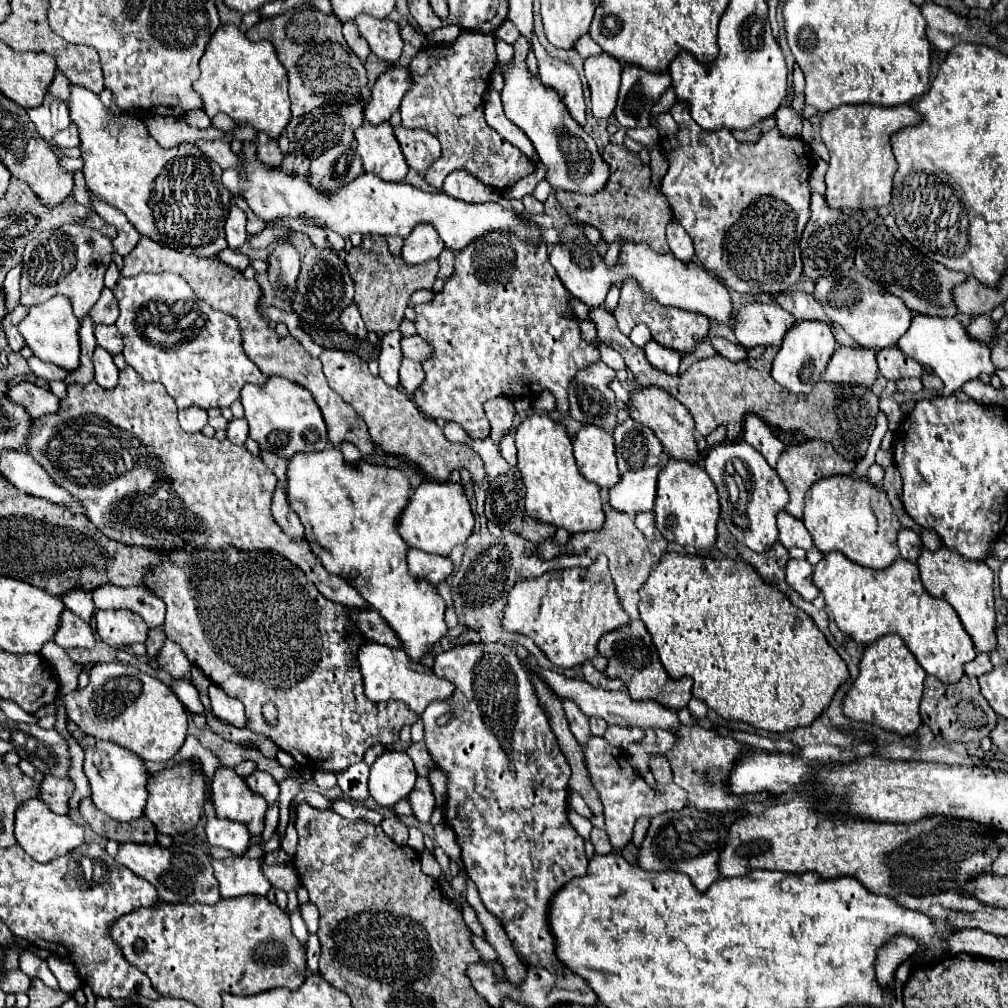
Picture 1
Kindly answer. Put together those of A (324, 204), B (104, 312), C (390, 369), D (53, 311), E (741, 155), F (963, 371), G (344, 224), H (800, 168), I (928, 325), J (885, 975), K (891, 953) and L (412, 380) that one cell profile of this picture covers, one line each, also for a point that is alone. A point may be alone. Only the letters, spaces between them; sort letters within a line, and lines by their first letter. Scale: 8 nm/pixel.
A G
B
C
D
E H
F I
J K
L

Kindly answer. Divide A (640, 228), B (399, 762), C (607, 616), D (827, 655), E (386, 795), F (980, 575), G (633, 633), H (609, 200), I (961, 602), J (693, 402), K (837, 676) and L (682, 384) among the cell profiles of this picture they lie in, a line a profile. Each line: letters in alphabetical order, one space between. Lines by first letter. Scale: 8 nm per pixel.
A H
B E
C
D K
F I
G
J L

